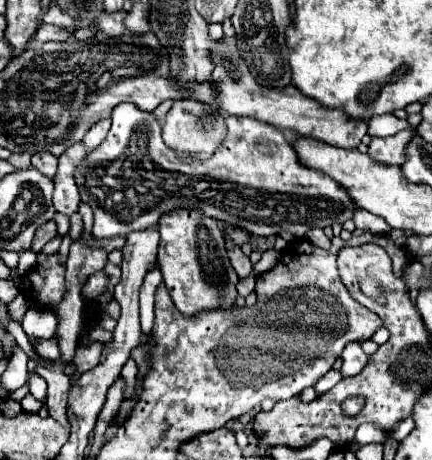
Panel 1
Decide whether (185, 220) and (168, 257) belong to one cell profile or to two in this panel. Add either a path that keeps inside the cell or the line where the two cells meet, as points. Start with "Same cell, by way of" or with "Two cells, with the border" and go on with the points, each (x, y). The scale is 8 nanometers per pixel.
Same cell, by way of (190, 234), (190, 253), (169, 259)

